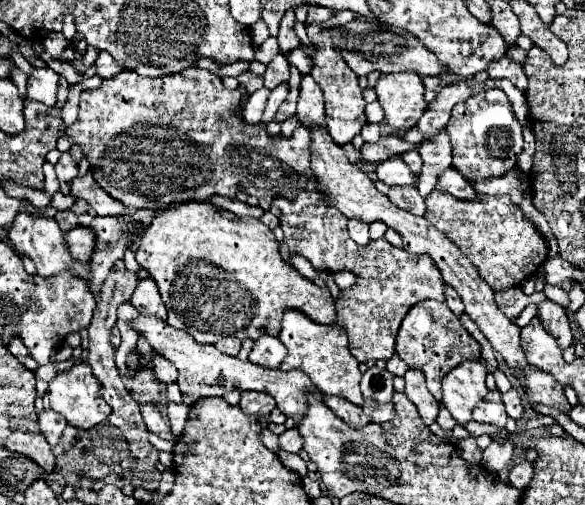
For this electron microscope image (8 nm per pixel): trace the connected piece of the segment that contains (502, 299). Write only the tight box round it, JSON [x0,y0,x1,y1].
[495,288,546,320]

